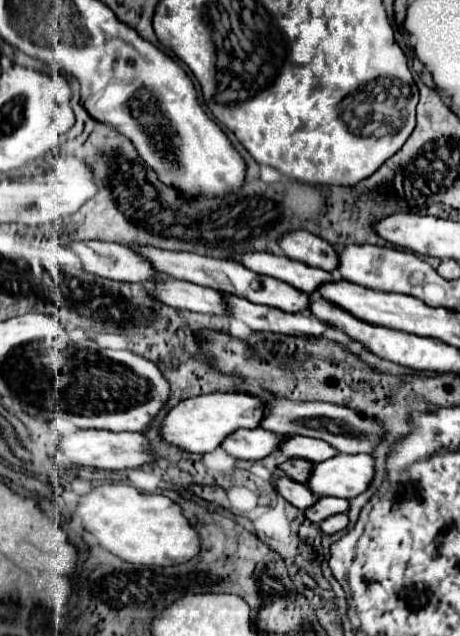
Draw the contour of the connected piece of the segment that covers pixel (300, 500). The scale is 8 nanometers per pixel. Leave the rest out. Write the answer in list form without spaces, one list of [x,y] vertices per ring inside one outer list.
[[[277,477],[273,479],[273,487],[277,491],[277,495],[281,495],[283,499],[287,499],[291,505],[295,505],[297,509],[305,509],[309,505],[313,505],[313,501],[317,501],[317,497],[313,493],[309,493],[309,489],[289,477]]]

